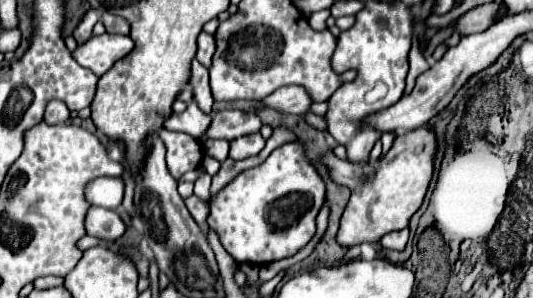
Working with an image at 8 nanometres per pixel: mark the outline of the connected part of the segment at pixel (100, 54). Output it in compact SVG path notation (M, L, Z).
M120 34L92 36L72 52L72 58L84 68L92 70L96 76L102 76L112 68L114 62L118 62L132 50L134 42L128 38L130 36Z

